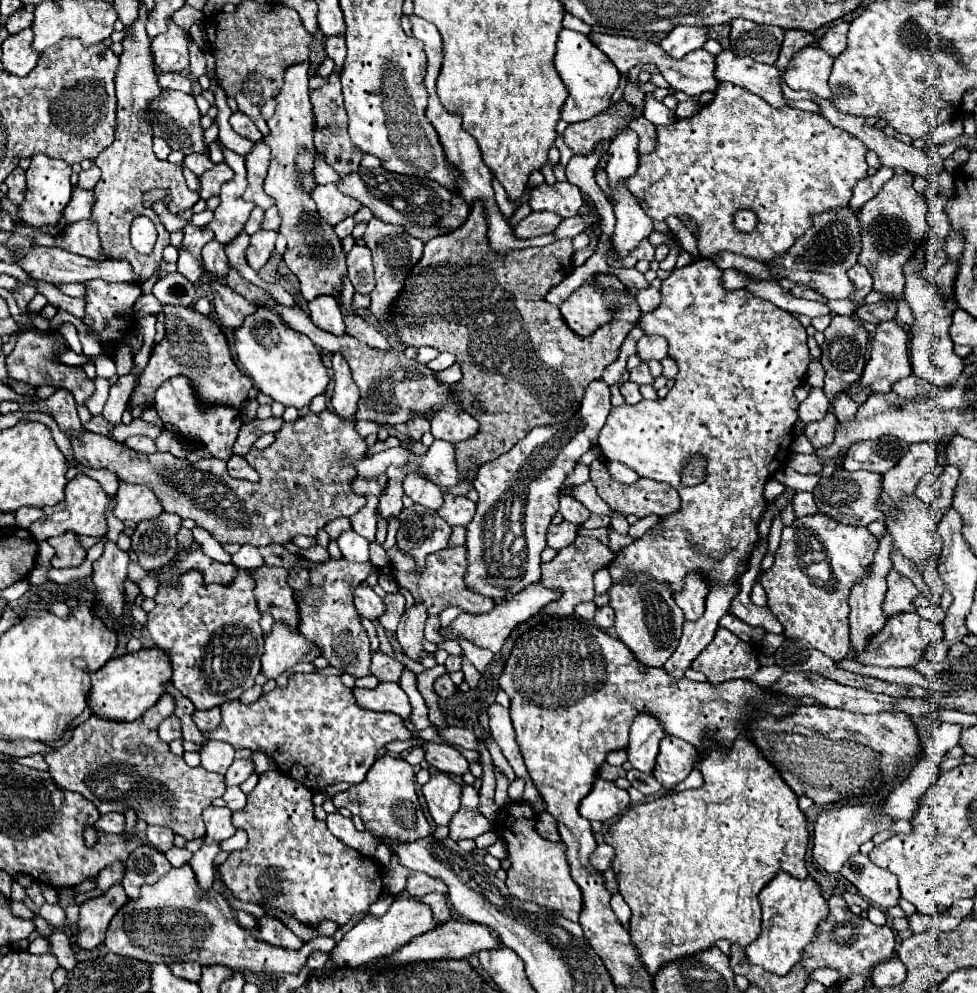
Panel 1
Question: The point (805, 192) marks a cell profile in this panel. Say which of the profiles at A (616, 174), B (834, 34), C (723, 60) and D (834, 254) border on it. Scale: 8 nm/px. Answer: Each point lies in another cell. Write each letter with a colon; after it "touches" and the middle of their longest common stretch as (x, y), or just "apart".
A: touches (635, 171)
B: apart
C: touches (755, 93)
D: touches (806, 231)

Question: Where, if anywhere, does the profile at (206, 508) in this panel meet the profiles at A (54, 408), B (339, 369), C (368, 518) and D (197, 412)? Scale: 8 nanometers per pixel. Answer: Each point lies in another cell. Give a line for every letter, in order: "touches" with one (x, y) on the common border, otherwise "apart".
A: touches (75, 431)
B: touches (341, 416)
C: touches (360, 509)
D: touches (219, 458)

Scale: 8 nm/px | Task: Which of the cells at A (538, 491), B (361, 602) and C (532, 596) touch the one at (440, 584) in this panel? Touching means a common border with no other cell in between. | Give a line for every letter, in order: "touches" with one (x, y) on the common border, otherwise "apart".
A: touches (466, 581)
B: apart
C: touches (480, 613)

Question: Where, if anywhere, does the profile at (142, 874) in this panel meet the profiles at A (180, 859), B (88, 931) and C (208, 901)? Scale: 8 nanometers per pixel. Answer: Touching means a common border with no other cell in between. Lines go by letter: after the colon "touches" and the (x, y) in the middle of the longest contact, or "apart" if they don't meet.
A: touches (168, 860)
B: touches (124, 891)
C: touches (149, 884)

